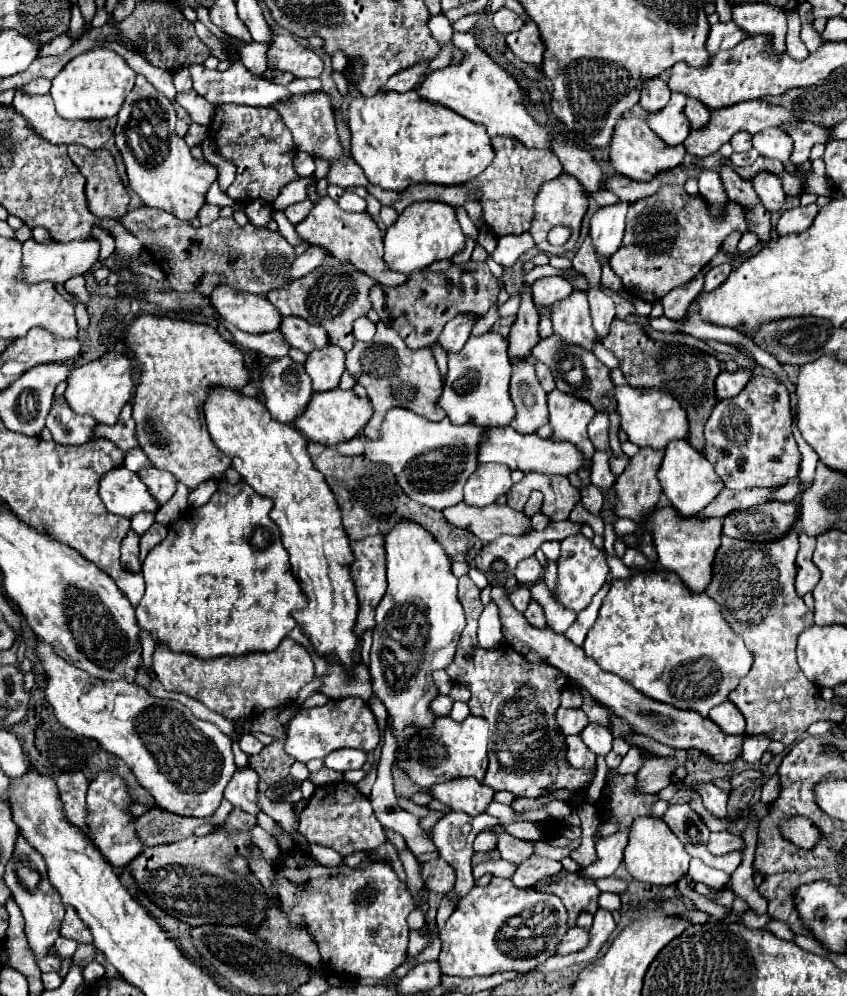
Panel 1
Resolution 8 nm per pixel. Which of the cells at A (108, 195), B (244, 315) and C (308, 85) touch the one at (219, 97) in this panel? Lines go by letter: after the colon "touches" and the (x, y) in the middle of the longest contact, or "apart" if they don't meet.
A: apart
B: apart
C: touches (289, 90)

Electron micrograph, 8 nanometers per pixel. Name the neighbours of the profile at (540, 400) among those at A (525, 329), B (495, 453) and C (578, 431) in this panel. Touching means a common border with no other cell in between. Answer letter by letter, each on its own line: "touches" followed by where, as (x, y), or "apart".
A: touches (523, 360)
B: touches (520, 432)
C: touches (548, 408)

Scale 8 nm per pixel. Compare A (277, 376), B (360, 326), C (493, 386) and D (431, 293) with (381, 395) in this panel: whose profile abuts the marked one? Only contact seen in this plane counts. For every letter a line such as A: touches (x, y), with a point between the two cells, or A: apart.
A: apart
B: touches (372, 337)
C: touches (439, 398)
D: touches (402, 338)

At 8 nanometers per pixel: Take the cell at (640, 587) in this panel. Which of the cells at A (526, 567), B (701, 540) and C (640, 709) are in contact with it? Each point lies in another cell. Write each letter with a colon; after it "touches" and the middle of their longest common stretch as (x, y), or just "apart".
A: apart
B: touches (681, 580)
C: touches (637, 688)

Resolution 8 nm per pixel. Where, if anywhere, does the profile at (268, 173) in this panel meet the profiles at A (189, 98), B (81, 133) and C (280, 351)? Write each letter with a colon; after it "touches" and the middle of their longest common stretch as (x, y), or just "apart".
A: touches (213, 116)
B: apart
C: apart

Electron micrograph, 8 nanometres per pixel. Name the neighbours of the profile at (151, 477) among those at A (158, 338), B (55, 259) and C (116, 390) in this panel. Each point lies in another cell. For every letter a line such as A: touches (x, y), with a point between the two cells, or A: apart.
A: touches (165, 470)
B: apart
C: apart

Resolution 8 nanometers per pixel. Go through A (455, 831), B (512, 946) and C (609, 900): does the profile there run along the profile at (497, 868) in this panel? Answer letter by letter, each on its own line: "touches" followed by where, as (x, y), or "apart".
A: touches (472, 873)
B: touches (502, 876)
C: apart

